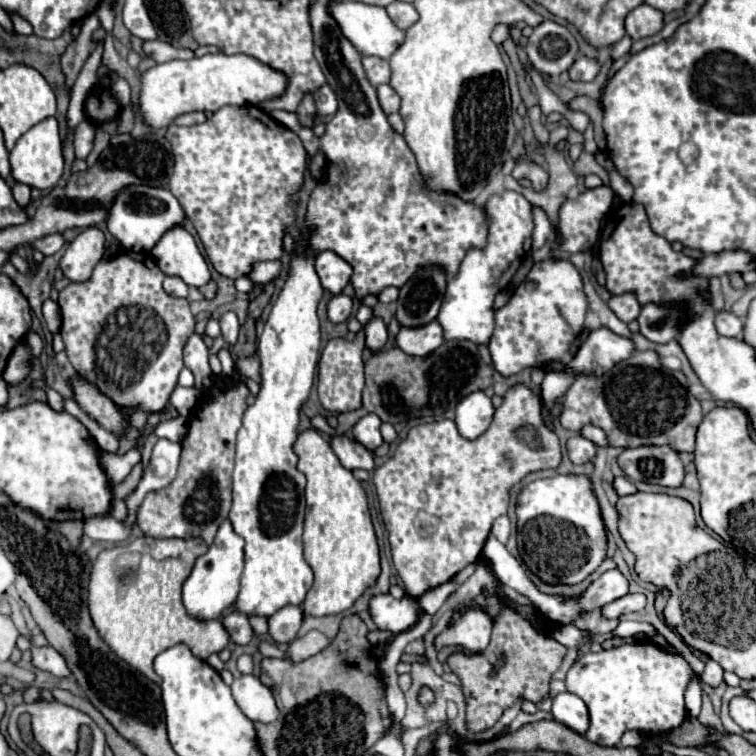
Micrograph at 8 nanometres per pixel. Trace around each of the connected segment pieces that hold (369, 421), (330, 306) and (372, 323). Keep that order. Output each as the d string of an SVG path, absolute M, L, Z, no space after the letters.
M367 414L353 426L353 438L359 444L363 444L367 450L375 450L383 444L379 426L381 426L381 420L377 418L377 414Z
M337 294L333 296L329 302L327 302L327 318L333 322L333 324L341 324L341 322L347 322L347 318L351 316L351 298L345 296L345 294Z
M373 316L363 326L363 332L365 332L367 348L371 348L373 352L377 352L377 350L381 350L385 346L385 342L387 342L387 326L385 326L385 322L379 316Z

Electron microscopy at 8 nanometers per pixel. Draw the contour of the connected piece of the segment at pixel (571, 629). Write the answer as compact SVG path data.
M565 624L565 626L559 626L559 628L553 630L553 638L555 638L557 642L561 642L563 646L573 648L573 646L577 646L577 644L585 638L585 634L583 634L581 630L577 630L575 626Z

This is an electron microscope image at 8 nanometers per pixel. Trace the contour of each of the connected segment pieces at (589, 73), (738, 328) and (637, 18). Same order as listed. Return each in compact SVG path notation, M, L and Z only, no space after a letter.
M579 56L575 58L575 62L571 64L569 68L569 78L571 80L593 80L597 74L599 74L599 64L591 58L585 58L585 56Z
M723 310L723 312L717 312L717 316L715 316L715 328L721 336L737 338L743 332L743 320L739 316L735 316L733 312Z
M641 4L635 10L631 10L625 18L625 30L633 40L641 40L645 36L653 36L663 28L663 14L649 6Z

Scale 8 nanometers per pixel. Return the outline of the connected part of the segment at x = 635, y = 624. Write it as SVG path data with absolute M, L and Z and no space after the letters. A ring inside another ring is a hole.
M621 620L619 626L615 628L617 636L635 636L635 634L644 633L648 637L654 636L657 631L654 626L649 623L638 621Z

